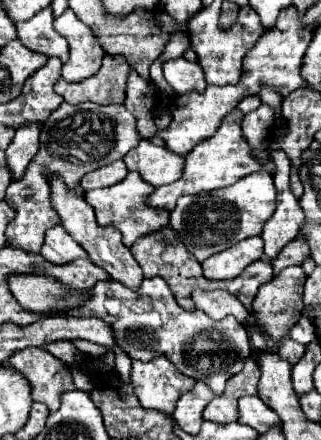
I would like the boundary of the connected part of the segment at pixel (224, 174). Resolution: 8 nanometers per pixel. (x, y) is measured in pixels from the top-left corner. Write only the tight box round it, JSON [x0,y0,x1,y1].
[148,108,268,210]

